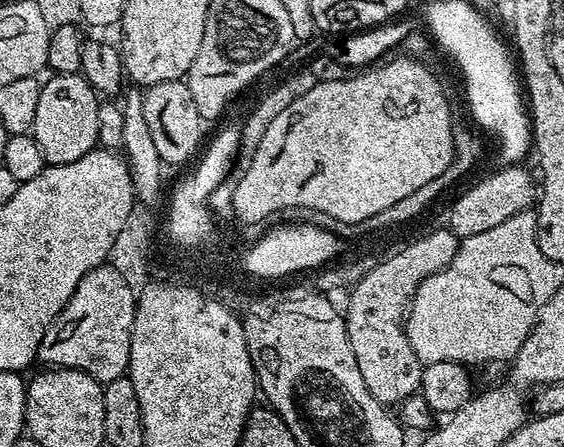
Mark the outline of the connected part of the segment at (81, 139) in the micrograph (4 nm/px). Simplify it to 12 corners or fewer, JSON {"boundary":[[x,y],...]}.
{"boundary":[[80,74],[42,83],[31,134],[46,165],[98,147],[99,96]]}

